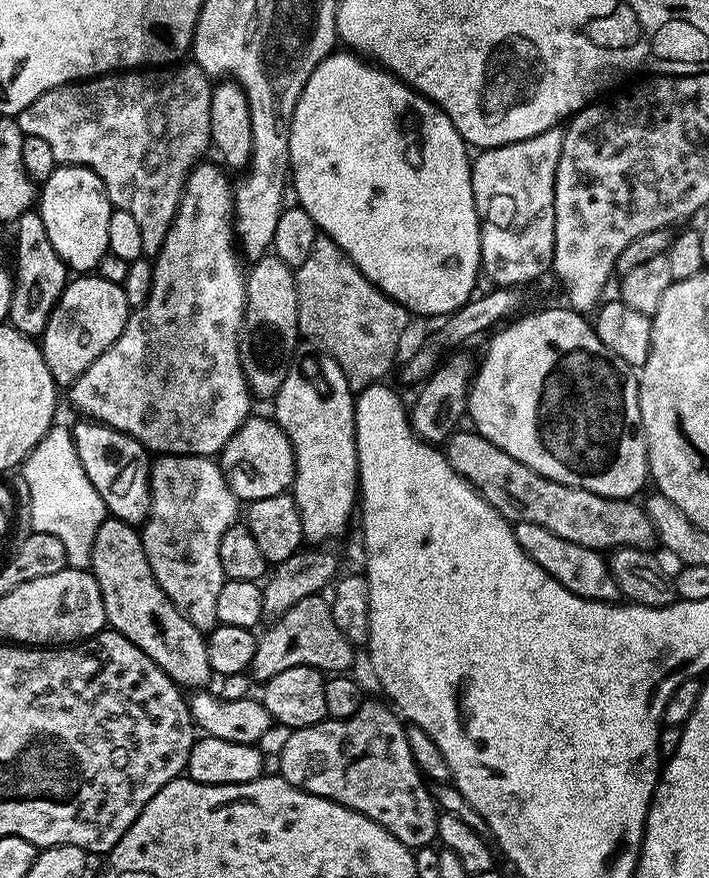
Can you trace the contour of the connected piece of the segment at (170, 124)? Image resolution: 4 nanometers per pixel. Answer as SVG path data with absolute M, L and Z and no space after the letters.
M195 62L183 64L164 66L159 70L125 70L107 76L97 76L90 80L63 84L54 90L42 93L35 102L26 106L26 110L22 110L18 117L20 129L24 135L42 139L45 144L49 145L57 165L84 164L98 174L113 208L121 208L126 210L126 214L134 214L138 226L142 226L142 250L144 256L148 258L155 257L159 253L162 242L172 225L172 219L176 217L176 208L180 204L180 198L184 195L184 183L188 181L188 173L196 167L198 161L203 157L200 155L206 150L209 151L212 142L210 138L210 94L212 93L210 77Z

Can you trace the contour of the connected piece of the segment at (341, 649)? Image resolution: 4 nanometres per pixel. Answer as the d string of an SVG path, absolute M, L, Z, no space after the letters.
M323 595L307 596L302 602L296 602L290 610L275 617L272 624L257 639L254 658L250 669L253 681L263 682L274 678L274 674L282 674L282 670L290 670L290 666L310 666L318 668L325 674L344 674L355 658L357 649L338 630L334 623L332 605Z

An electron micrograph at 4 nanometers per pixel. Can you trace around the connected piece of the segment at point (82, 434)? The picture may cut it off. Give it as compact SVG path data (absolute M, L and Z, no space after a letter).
M87 418L77 419L77 424L71 425L72 437L78 450L78 458L86 470L86 478L94 482L94 490L102 494L102 502L115 519L133 526L143 525L148 519L148 507L152 504L152 485L150 483L150 453L143 444L138 443L133 436L114 430L97 420Z

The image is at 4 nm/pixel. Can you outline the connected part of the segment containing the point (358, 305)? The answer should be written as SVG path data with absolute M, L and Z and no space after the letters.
M323 234L317 235L309 257L306 262L302 262L300 268L295 269L295 273L300 332L305 337L308 335L312 339L309 341L315 342L335 358L340 369L346 374L347 385L352 388L353 393L359 394L363 388L381 383L396 360L400 339L408 328L409 309L366 279L360 273L358 265L349 260L347 254L330 237Z

